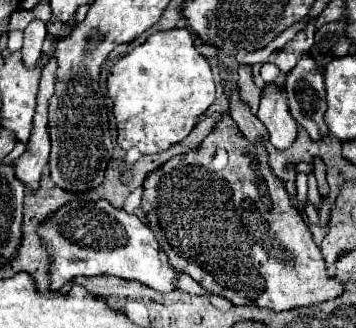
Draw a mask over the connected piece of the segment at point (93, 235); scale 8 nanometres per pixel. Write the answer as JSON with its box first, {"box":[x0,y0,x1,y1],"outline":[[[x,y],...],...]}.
{"box":[38,199,176,293],"outline":[[[106,199],[92,203],[70,201],[38,225],[42,247],[50,257],[50,289],[58,291],[78,275],[116,275],[140,281],[160,293],[174,289],[176,271],[168,265],[164,251],[154,239],[148,225],[122,209],[112,207]]]}

